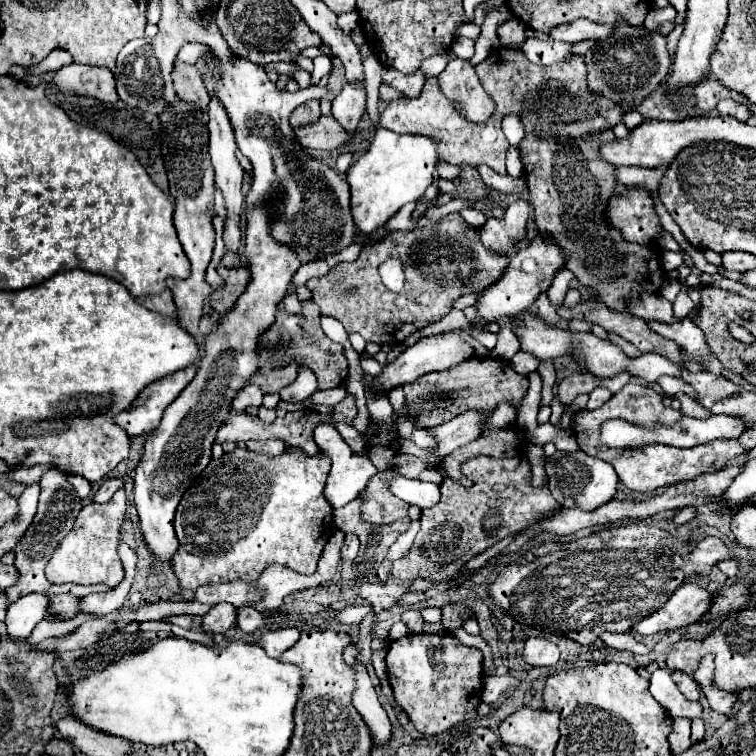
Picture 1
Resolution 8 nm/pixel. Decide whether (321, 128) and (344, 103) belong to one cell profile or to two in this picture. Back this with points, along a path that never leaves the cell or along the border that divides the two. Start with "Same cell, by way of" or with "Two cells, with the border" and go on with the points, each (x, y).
Two cells, with the border (332, 114), (333, 118), (344, 128), (344, 131), (346, 133), (354, 134), (358, 131)

